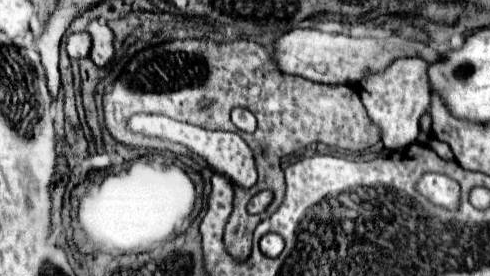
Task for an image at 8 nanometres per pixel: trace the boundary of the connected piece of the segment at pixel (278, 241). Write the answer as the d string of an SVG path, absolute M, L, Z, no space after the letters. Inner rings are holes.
M267 233L261 237L261 251L267 257L277 257L283 251L283 247L285 247L285 243L283 243L281 235L277 235L277 233Z

